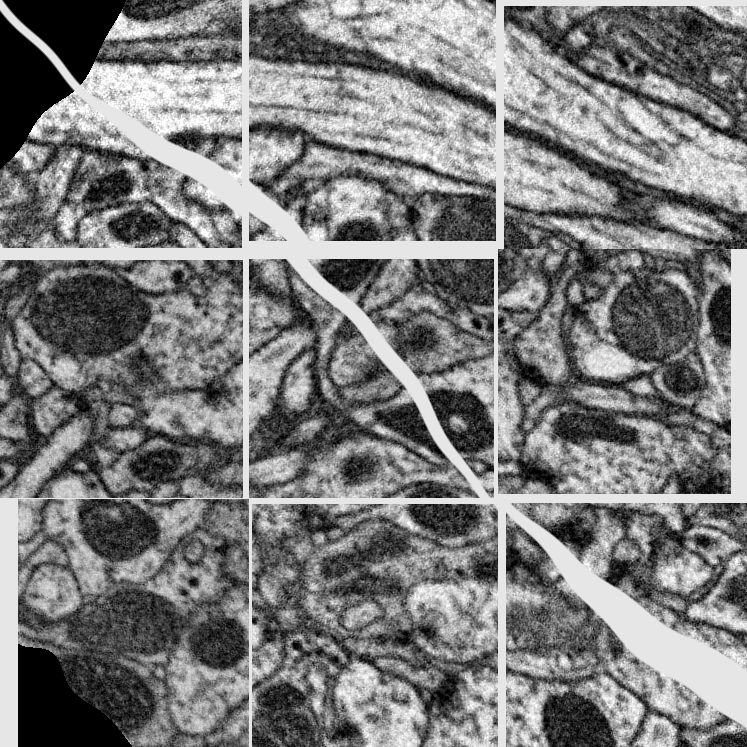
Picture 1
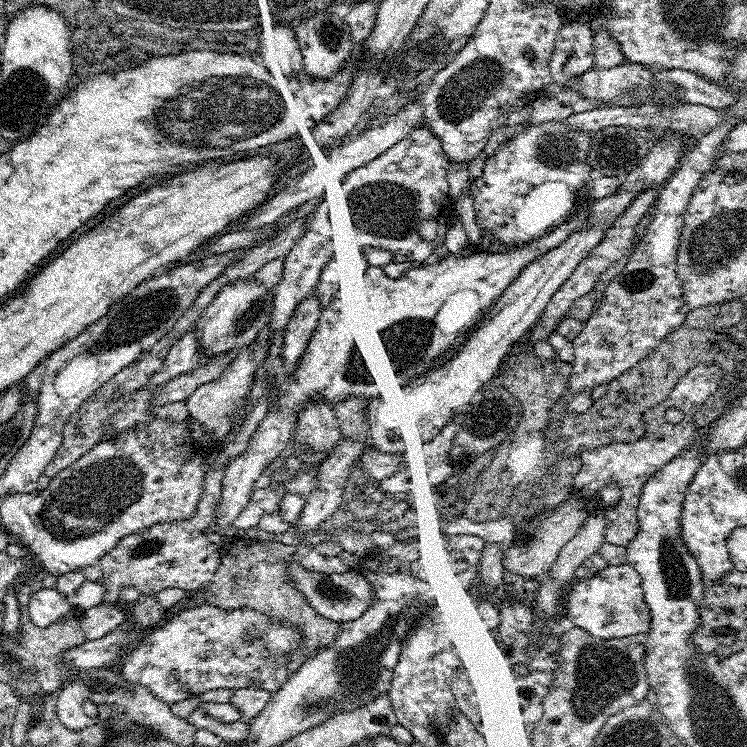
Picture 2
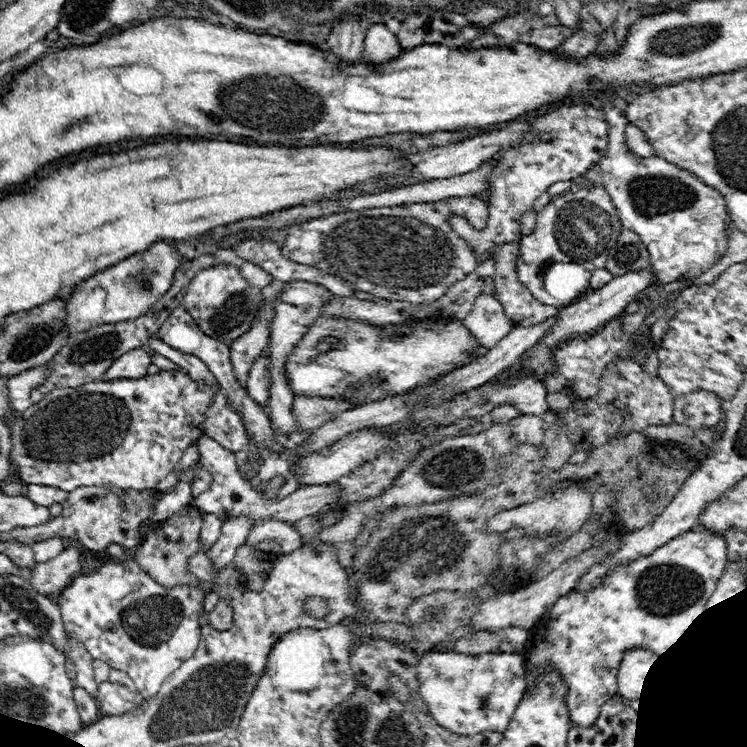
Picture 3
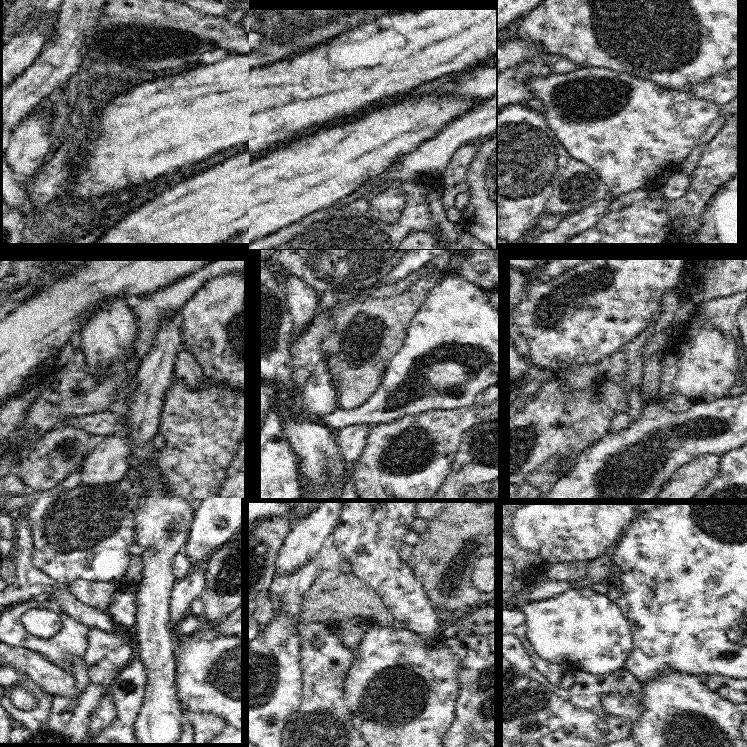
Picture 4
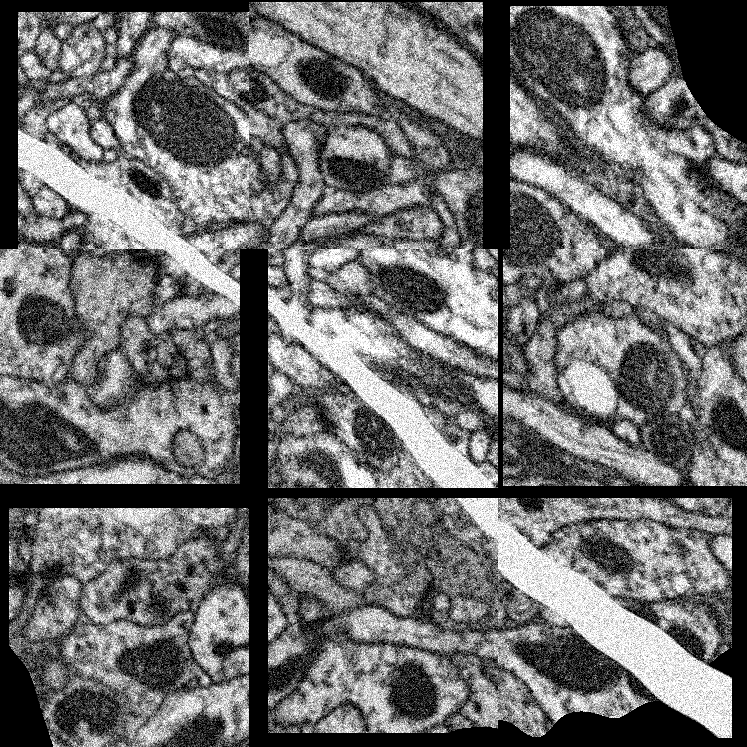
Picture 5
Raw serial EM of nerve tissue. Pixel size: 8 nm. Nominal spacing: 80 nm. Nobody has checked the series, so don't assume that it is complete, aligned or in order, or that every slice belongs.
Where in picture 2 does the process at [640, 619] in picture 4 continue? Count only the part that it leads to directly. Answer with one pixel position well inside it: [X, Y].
[745, 487]

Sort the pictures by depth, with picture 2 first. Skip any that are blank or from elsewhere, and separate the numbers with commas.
2, 5, 3, 1, 4

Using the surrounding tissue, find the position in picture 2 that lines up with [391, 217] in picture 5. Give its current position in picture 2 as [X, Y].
[311, 298]

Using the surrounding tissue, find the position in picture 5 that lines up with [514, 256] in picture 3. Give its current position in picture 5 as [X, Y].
[580, 318]

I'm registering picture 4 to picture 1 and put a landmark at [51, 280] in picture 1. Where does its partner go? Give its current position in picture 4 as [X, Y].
[36, 511]

